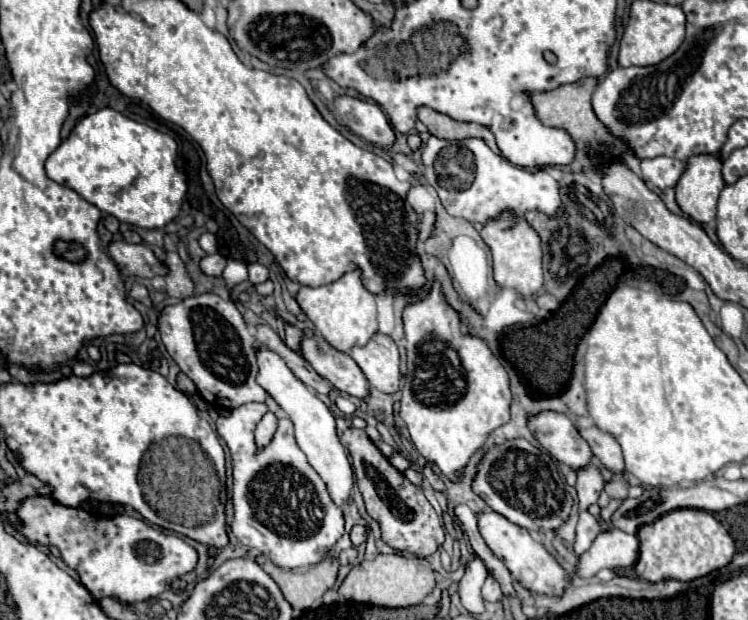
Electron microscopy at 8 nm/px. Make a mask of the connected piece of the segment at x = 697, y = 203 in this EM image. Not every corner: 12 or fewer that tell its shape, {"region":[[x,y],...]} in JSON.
{"region":[[689,157],[675,187],[679,209],[699,225],[717,215],[723,163]]}

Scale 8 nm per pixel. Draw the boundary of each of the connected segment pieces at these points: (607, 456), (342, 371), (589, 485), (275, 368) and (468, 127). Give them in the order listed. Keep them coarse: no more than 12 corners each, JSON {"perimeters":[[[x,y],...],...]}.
{"perimeters":[[[597,427],[581,429],[595,457],[623,473],[621,447]],[[323,337],[303,339],[301,355],[337,391],[369,397],[369,383],[347,353]],[[595,465],[577,475],[579,513],[587,515],[603,491]],[[259,345],[257,383],[295,425],[295,439],[345,507],[353,471],[329,407]],[[427,107],[419,121],[439,139],[483,139],[499,153],[491,131],[477,123],[455,123]]]}

